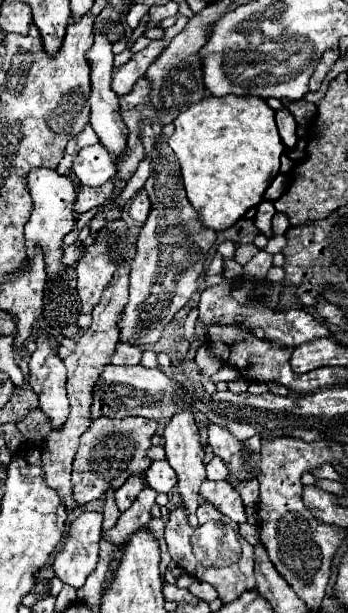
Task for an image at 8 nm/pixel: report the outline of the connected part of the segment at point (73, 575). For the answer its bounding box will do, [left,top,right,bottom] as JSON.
[54,513,102,589]

